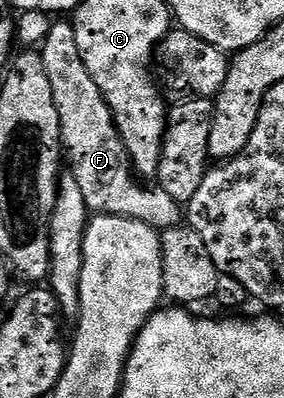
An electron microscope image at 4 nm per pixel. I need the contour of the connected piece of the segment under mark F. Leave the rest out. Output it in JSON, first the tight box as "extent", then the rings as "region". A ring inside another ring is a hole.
{"extent":[41,20,185,232],"region":[[[67,20],[52,21],[49,28],[49,36],[41,44],[41,53],[45,72],[49,75],[49,84],[53,87],[53,104],[57,104],[57,116],[61,120],[61,136],[66,161],[71,161],[69,173],[77,180],[77,185],[85,195],[85,204],[92,215],[108,214],[109,216],[121,216],[141,220],[160,232],[180,225],[185,218],[184,207],[173,196],[169,196],[158,188],[150,190],[137,177],[131,158],[127,154],[127,148],[123,143],[123,137],[115,123],[115,113],[109,108],[101,88],[89,76],[89,68],[85,68],[85,60],[81,60],[81,51],[77,48],[77,32],[74,25]]]}

